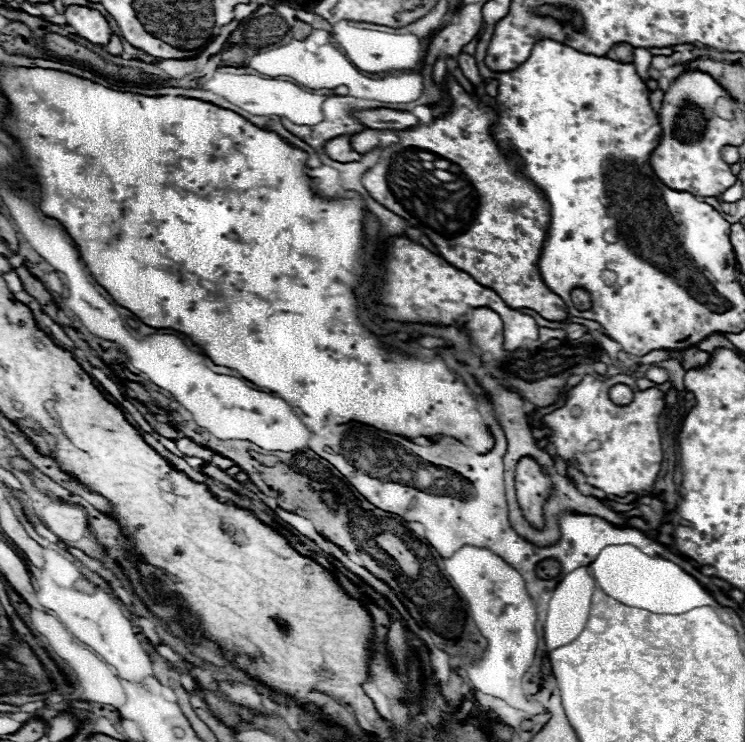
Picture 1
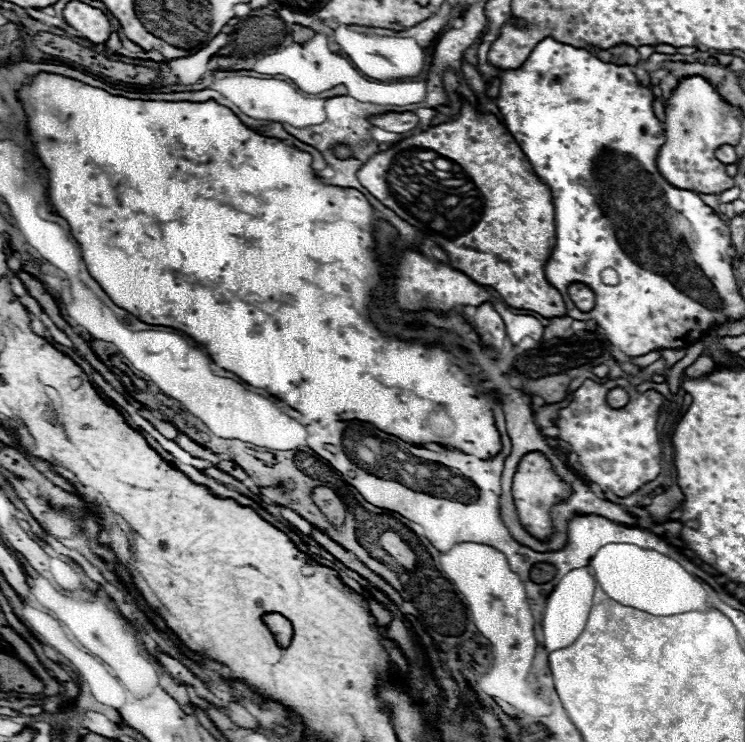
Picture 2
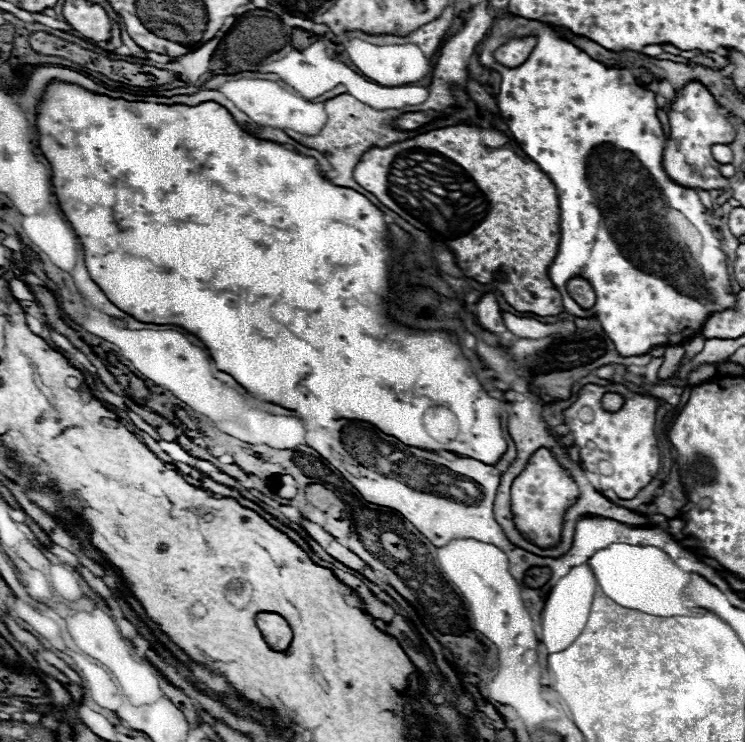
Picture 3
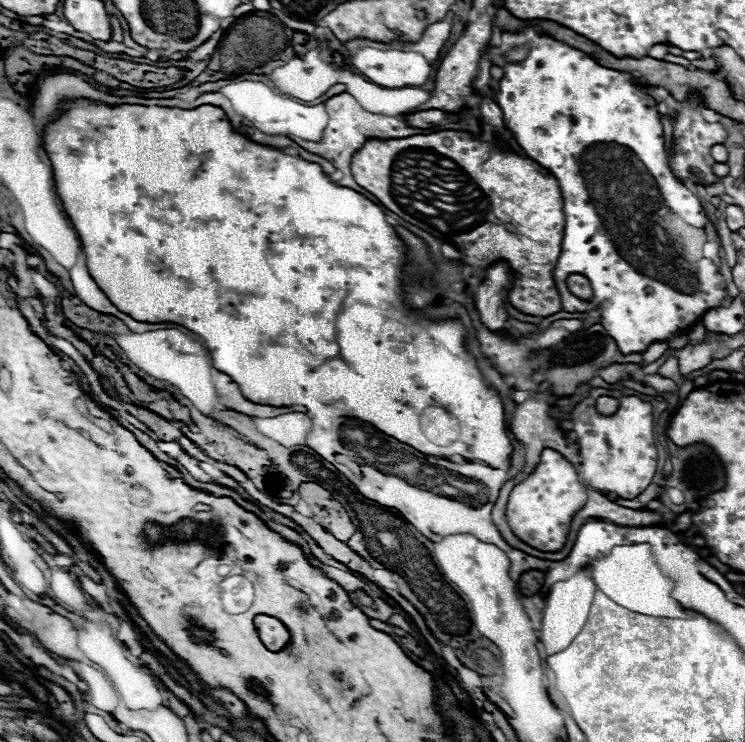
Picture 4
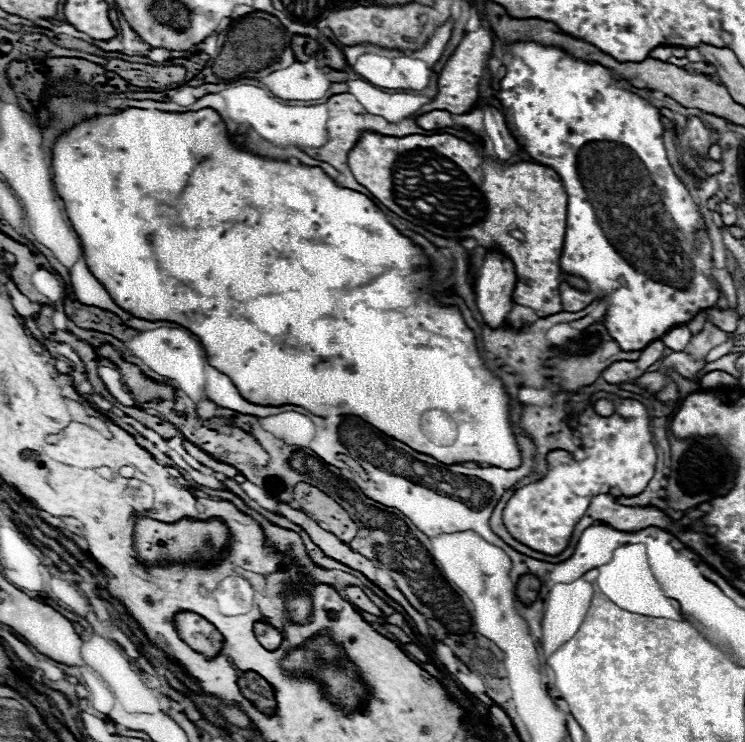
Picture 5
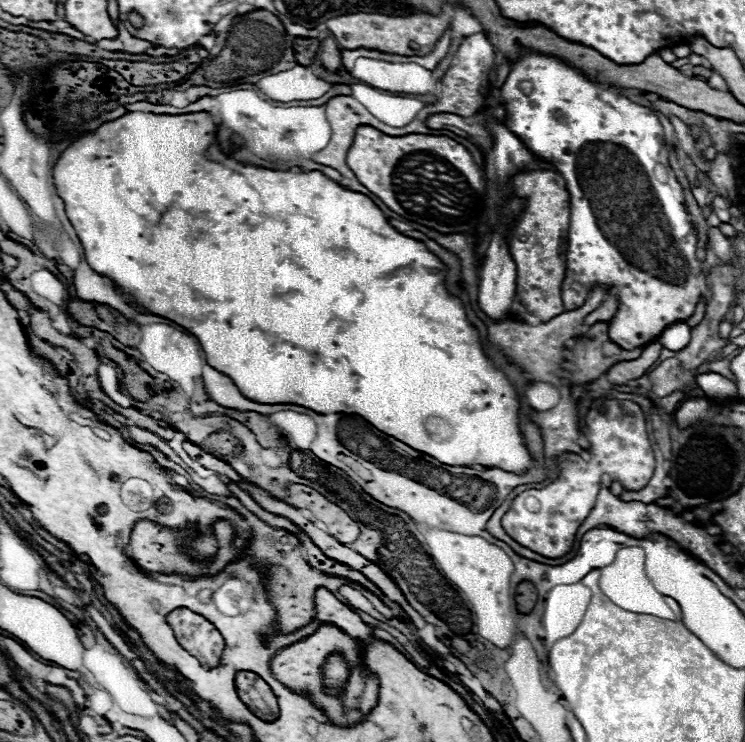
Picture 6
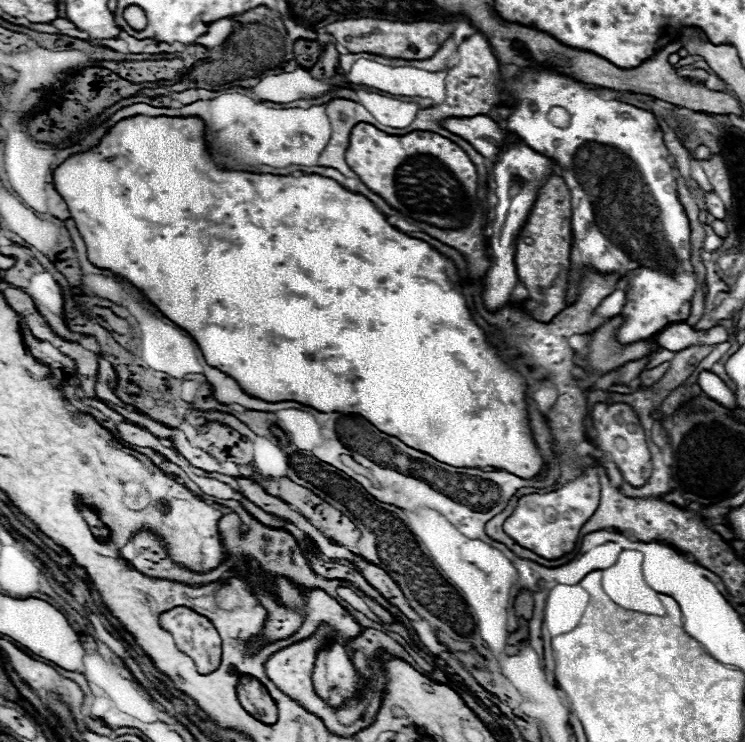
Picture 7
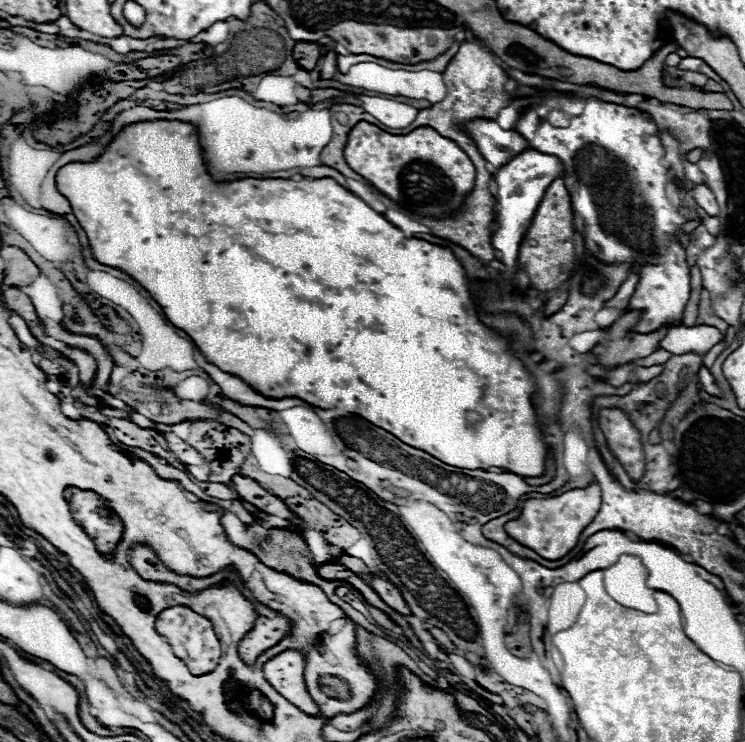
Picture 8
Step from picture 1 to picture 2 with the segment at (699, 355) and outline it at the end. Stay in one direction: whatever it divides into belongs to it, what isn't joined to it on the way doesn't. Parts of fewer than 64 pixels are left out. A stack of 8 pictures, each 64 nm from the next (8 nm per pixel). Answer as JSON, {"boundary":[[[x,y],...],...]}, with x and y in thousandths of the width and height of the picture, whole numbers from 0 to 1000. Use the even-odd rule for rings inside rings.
{"boundary":[[[940,477],[937,485],[918,499],[918,507],[945,507],[945,504],[950,504],[956,499],[958,499],[958,485],[953,480],[948,480],[948,477]]]}

